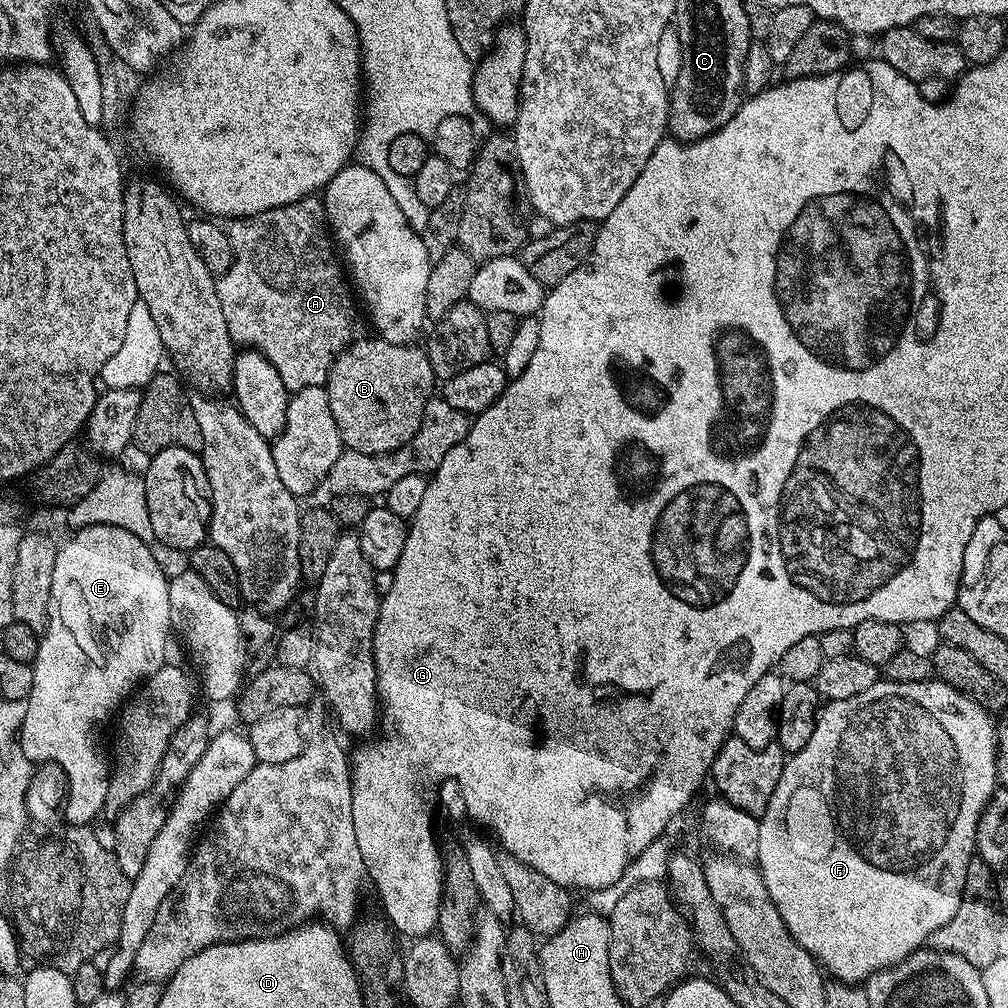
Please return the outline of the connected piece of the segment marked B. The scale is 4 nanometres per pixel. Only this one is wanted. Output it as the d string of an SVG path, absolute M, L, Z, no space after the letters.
M379 338L353 339L348 349L333 363L328 375L327 390L330 412L338 422L345 449L381 456L398 450L418 434L426 402L438 384L430 358L415 343L395 344Z

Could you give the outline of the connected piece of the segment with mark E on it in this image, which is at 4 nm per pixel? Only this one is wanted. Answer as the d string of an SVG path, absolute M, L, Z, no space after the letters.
M98 524L98 525L90 525L85 528L75 529L71 533L72 537L69 538L65 544L61 543L56 550L56 561L54 562L54 574L52 575L52 585L50 586L50 606L48 607L48 625L46 626L46 630L40 636L40 645L38 646L38 654L36 655L36 659L32 664L32 669L34 670L34 686L32 687L32 692L28 696L28 709L26 710L26 718L22 722L22 726L20 727L20 745L22 746L22 754L26 754L26 758L31 760L33 765L41 766L44 762L47 761L48 758L59 758L61 764L64 764L63 770L65 770L66 778L68 779L68 793L67 800L64 802L62 809L63 819L68 819L67 823L72 826L88 826L93 822L92 819L95 818L96 815L101 815L104 812L104 803L106 802L106 790L108 789L108 773L110 771L110 756L106 751L106 744L104 748L104 744L100 741L100 724L104 724L108 719L115 717L117 715L118 709L127 701L128 697L132 695L133 692L136 691L137 687L144 683L145 680L148 679L149 676L152 676L157 670L162 667L162 665L166 662L166 657L164 656L168 652L168 636L170 637L170 633L172 632L172 619L170 618L170 586L168 585L169 577L167 575L164 576L164 572L160 569L160 564L156 561L156 556L151 552L149 545L139 540L135 536L135 534L131 531L129 527L120 527L116 524Z

